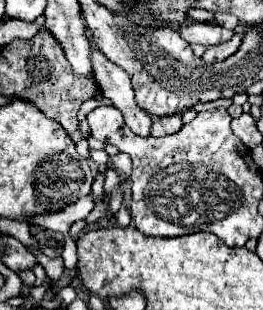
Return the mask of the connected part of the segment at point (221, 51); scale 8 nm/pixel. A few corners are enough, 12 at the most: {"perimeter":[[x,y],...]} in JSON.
{"perimeter":[[235,33],[231,41],[207,47],[205,63],[225,61],[237,51],[243,35]]}

